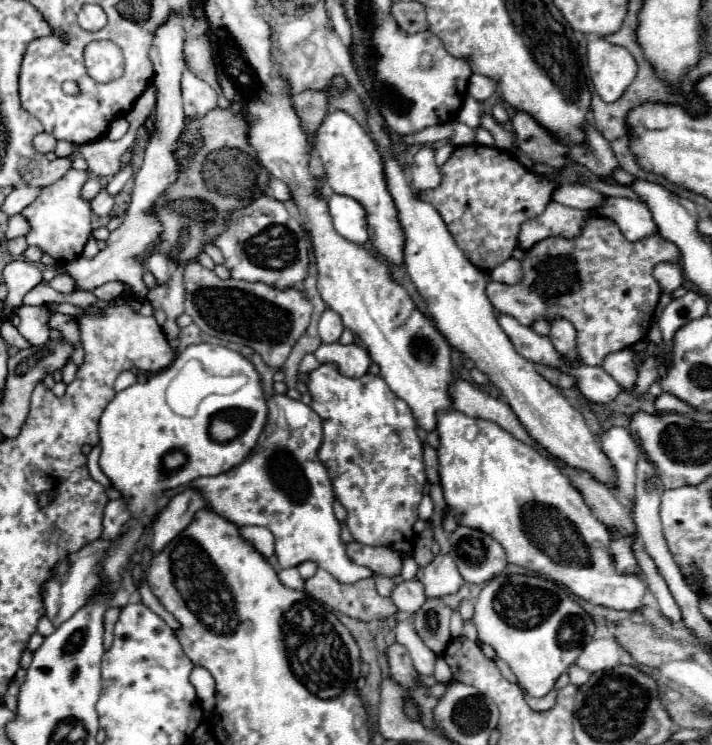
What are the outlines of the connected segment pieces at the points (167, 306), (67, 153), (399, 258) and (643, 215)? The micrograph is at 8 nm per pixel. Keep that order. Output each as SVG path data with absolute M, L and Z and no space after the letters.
M176 266L174 272L172 272L172 278L168 284L164 286L158 286L158 290L150 290L150 296L148 300L154 304L154 306L160 306L164 308L166 312L166 324L162 326L164 330L164 336L168 340L176 338L180 328L176 326L176 318L184 312L184 286L182 286L182 268Z
M58 142L58 146L56 146L56 156L58 158L74 158L76 156L76 150L78 150L78 146L82 146L82 144L74 144L74 142Z
M334 112L328 114L316 134L316 152L324 164L328 174L328 184L334 194L350 196L362 204L366 210L366 220L370 228L370 242L394 266L404 266L404 242L406 236L402 232L398 210L394 208L394 198L390 196L386 174L384 174L384 158L370 138L370 134L348 114Z
M608 198L606 204L598 210L602 216L614 220L620 232L628 240L644 240L658 234L658 226L654 224L652 212L646 204L630 198Z

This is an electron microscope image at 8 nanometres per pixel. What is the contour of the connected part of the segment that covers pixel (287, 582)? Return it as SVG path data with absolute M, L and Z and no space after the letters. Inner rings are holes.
M284 568L284 570L280 570L280 572L278 572L278 578L280 578L280 582L282 582L284 586L288 586L288 588L304 590L304 580L302 580L302 576L298 574L296 568Z

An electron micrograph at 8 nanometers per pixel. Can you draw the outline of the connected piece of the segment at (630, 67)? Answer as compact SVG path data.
M596 38L588 42L588 66L596 92L604 102L618 100L636 76L634 56L616 44Z

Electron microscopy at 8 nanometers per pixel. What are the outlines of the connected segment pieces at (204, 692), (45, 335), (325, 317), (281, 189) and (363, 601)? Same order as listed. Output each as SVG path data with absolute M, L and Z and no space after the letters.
M196 666L196 668L192 670L190 682L194 684L194 688L196 688L196 692L198 692L198 698L200 698L202 708L204 708L204 710L212 710L212 708L214 708L214 694L216 694L212 674L210 674L206 668Z
M50 304L42 306L22 306L18 310L18 332L32 344L32 346L42 346L50 338L50 328L48 320L52 316Z
M326 310L320 318L320 324L318 324L318 332L320 332L320 338L322 342L326 344L332 344L332 342L338 342L342 332L344 332L344 326L342 326L342 318L334 312L334 310Z
M272 178L270 180L270 184L268 184L268 190L266 190L266 194L270 196L270 198L276 198L276 200L290 200L292 198L292 192L290 192L290 188L282 182L282 180L278 180L278 178Z
M318 568L318 572L306 580L306 592L318 600L328 604L332 610L338 610L340 614L346 614L354 620L360 622L372 622L372 620L384 620L384 618L394 618L398 614L398 608L394 606L394 602L390 598L384 598L376 592L374 586L374 578L366 578L366 580L358 580L358 584L338 584L338 580L334 580L326 570Z

